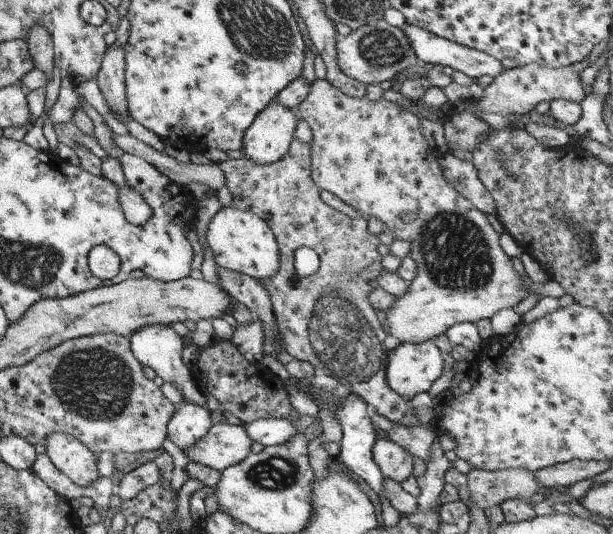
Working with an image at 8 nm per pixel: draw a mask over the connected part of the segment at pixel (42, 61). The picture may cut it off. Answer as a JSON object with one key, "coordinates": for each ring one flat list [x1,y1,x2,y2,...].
{"coordinates":[[32,25,30,31,28,31,26,41,28,55,30,55,32,63,34,63,34,68,42,71,50,79,54,66,50,33,42,25]]}

